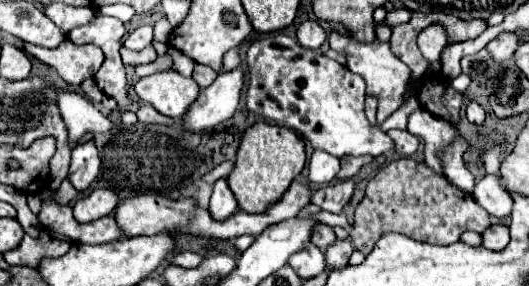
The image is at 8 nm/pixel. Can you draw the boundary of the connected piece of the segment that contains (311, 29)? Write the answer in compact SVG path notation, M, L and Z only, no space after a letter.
M301 22L299 28L297 28L297 40L301 46L305 48L311 48L311 50L317 50L325 40L327 40L327 34L325 30L319 26L319 22Z

